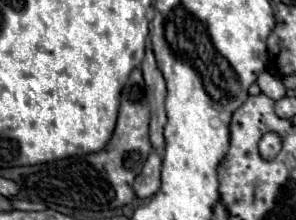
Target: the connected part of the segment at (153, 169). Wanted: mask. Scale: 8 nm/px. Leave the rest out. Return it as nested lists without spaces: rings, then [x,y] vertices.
[[[152,150],[142,172],[136,176],[132,188],[136,198],[150,198],[158,192],[160,188],[160,166],[162,166],[162,158]]]

